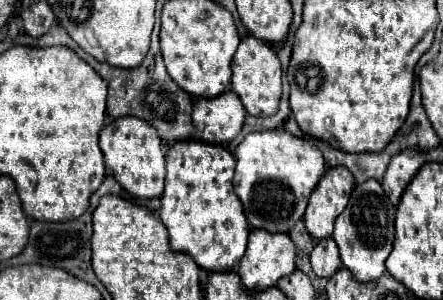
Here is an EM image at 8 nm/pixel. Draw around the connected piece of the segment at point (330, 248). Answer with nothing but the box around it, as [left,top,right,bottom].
[310,239,342,277]

